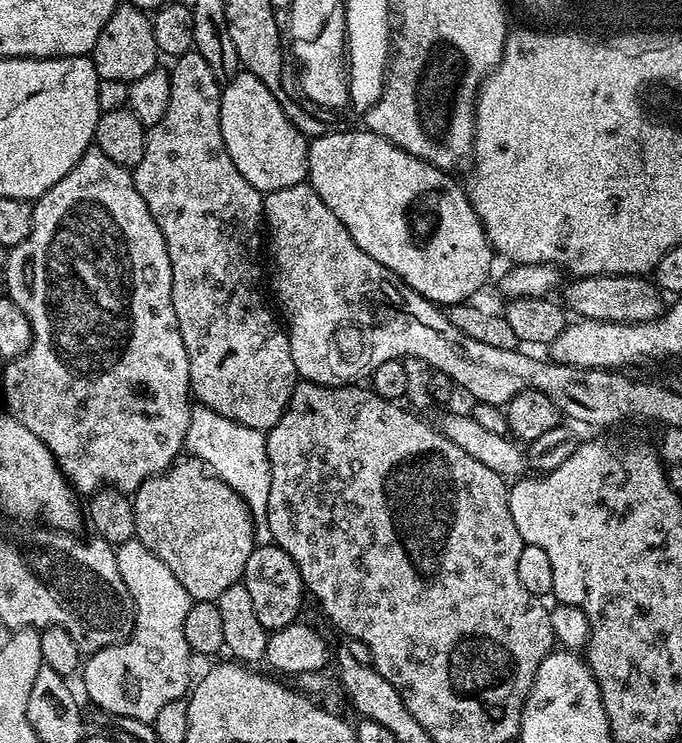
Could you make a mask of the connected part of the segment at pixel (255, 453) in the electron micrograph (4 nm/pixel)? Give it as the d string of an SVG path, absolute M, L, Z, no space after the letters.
M196 406L190 414L190 430L184 439L184 447L195 459L206 462L216 476L230 486L230 490L244 499L252 515L257 545L272 543L268 518L272 475L265 433L258 428L242 426L209 408Z

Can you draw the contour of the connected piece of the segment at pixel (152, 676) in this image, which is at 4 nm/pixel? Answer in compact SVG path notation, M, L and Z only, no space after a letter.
M130 539L115 545L118 558L118 574L122 574L122 582L126 582L126 590L130 590L130 598L136 605L136 625L132 628L132 634L120 644L112 644L91 653L83 661L82 676L84 672L84 688L88 696L97 705L99 711L107 713L109 717L142 718L151 722L166 706L166 702L183 700L189 695L192 676L192 660L194 653L188 648L186 637L183 633L183 623L190 613L194 603L190 594L186 594L186 586L174 578L170 566L158 558L158 554L150 554L146 546L138 539Z

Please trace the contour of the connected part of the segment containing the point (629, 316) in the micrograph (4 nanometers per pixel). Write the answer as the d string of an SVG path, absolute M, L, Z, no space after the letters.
M643 275L582 276L572 283L576 284L565 290L563 303L569 313L577 312L575 315L585 320L601 320L611 324L645 324L658 319L666 310L665 297L660 289Z

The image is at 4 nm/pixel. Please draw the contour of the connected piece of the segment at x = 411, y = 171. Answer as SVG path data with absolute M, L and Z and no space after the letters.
M329 130L323 136L315 137L308 145L308 180L312 189L318 194L318 198L322 198L322 202L326 202L326 206L330 206L330 210L334 210L334 218L338 218L338 222L342 222L342 226L346 226L350 238L354 238L354 242L358 242L358 246L362 250L366 250L366 254L370 254L370 258L374 258L374 262L382 262L382 266L389 268L399 280L410 285L417 294L425 296L433 304L441 306L471 301L472 295L488 280L488 271L492 268L494 249L492 243L488 241L484 227L480 224L480 219L476 217L476 211L472 209L472 203L468 200L467 191L462 187L461 181L459 184L452 177L455 175L449 174L445 169L435 168L430 162L394 146L378 134L367 130L359 130L360 132L336 131L340 130Z

